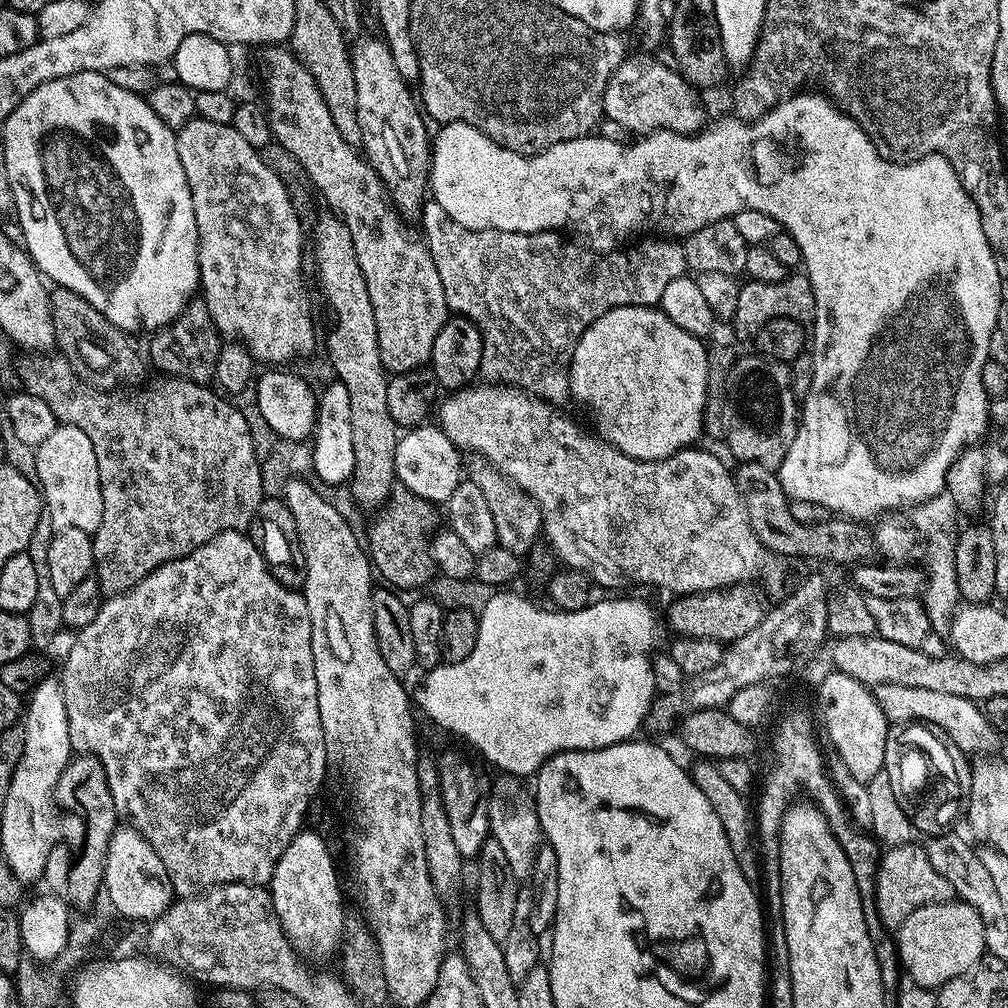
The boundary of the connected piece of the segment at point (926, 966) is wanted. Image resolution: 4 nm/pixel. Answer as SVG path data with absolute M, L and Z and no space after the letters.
M957 898L950 902L938 902L930 906L922 906L902 922L902 926L895 933L896 950L900 954L900 962L903 971L918 986L926 986L933 990L939 990L954 978L965 976L986 955L984 939L982 938L982 918L978 918L978 910L974 906L964 903Z

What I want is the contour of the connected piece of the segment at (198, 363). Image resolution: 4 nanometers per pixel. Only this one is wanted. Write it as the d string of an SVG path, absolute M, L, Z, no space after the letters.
M193 298L165 328L159 329L148 344L148 356L165 377L193 380L207 385L216 375L216 363L222 347L222 337L210 318L210 310L203 298Z

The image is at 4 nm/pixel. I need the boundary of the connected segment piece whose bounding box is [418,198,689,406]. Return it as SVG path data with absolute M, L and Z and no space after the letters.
M431 198L425 199L424 207L418 217L418 224L422 229L422 239L434 258L434 266L438 266L438 278L442 278L442 290L446 294L449 313L465 316L468 320L474 321L482 334L480 376L488 382L499 382L505 386L521 388L522 391L529 392L531 396L537 396L539 400L546 400L553 406L563 405L563 400L569 399L568 371L574 354L574 346L578 346L582 334L594 321L618 306L659 305L666 285L674 282L674 278L685 275L689 271L683 243L672 238L648 238L645 239L648 240L645 244L640 244L637 248L625 247L623 250L614 252L590 252L587 248L581 248L567 235L556 230L551 232L507 232L506 230L482 230L479 232L478 230L470 230L466 226L455 224L446 214L446 210L442 210L442 206L438 206L438 202Z

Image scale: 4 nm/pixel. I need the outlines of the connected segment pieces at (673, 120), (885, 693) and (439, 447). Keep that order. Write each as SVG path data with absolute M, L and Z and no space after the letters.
M641 53L627 55L611 76L603 92L604 116L621 123L634 136L647 135L655 130L684 135L699 132L706 124L699 91L671 65L652 60L649 53Z
M877 684L874 691L878 706L882 706L882 714L886 714L889 725L899 726L917 722L927 724L935 729L937 733L947 737L951 747L957 753L995 753L992 751L996 748L998 733L993 728L992 723L984 716L984 709L977 701L958 698L958 694L941 694L939 690L921 690L919 686Z
M421 426L408 431L397 439L396 453L394 454L394 466L396 478L404 484L418 498L426 498L431 504L437 506L447 505L450 494L460 485L462 473L460 473L461 449L446 438L446 434L438 426Z

